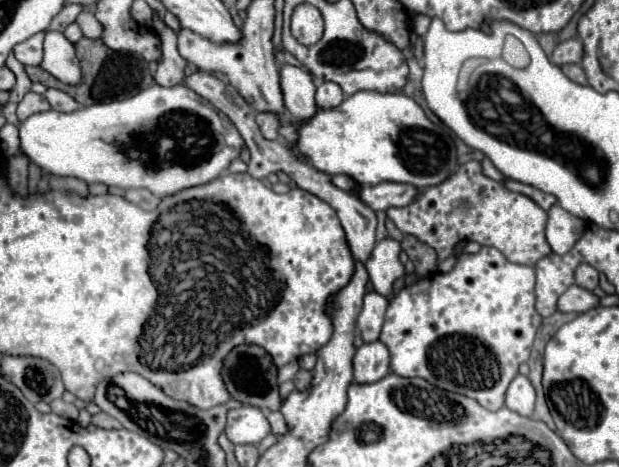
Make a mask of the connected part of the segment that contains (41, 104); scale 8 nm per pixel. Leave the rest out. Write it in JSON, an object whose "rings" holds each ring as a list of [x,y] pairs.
{"rings":[[[27,92],[27,94],[23,96],[23,100],[19,102],[19,106],[17,106],[17,118],[19,118],[19,120],[25,120],[25,118],[29,118],[31,114],[45,112],[45,110],[49,110],[49,108],[51,108],[51,106],[49,106],[49,102],[45,100],[45,96],[35,94],[35,92]]]}

